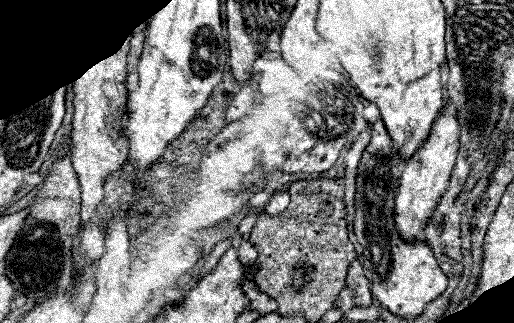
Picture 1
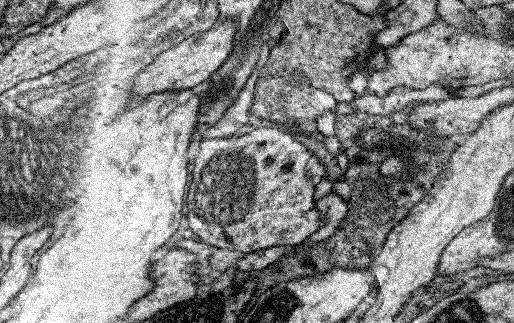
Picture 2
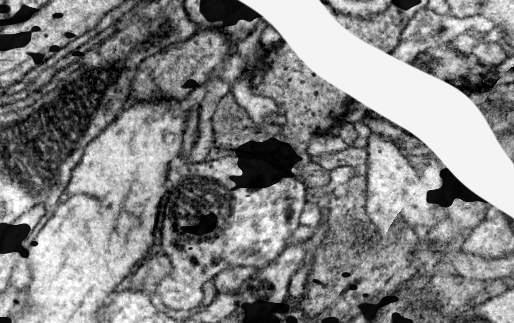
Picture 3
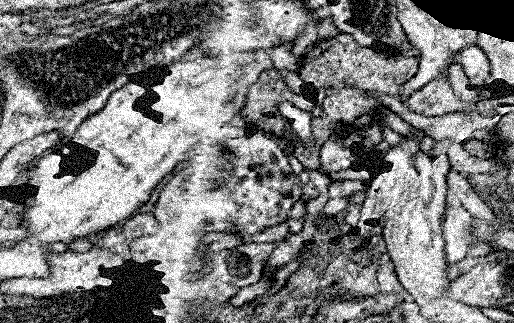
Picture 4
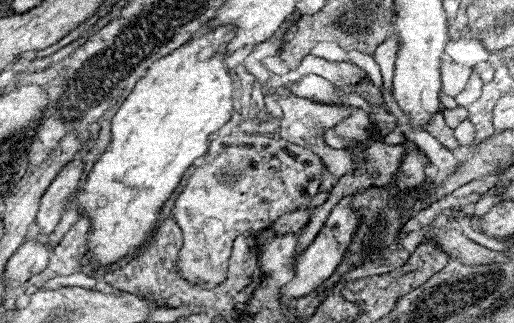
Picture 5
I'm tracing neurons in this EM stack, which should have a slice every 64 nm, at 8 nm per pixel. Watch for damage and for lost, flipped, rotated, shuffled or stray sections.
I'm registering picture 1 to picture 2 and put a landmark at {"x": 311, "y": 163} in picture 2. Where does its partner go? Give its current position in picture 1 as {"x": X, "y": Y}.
{"x": 269, "y": 172}

